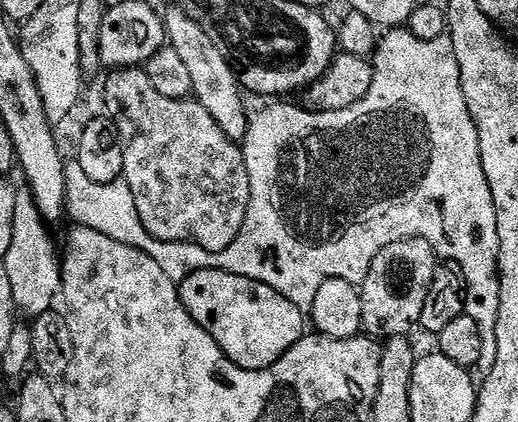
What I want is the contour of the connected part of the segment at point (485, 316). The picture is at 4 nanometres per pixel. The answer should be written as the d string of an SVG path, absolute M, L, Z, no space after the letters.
M392 28L387 31L388 34L379 39L378 45L374 53L374 73L372 75L372 83L370 84L370 90L366 92L366 96L362 96L362 100L358 100L358 104L350 104L350 108L342 108L338 112L317 112L315 110L309 110L303 105L297 104L297 106L291 106L291 101L288 100L276 100L273 106L268 106L260 115L253 117L248 124L248 132L243 138L242 149L244 151L244 163L248 169L248 175L250 176L250 204L248 205L248 211L246 212L246 220L242 224L242 228L238 232L238 236L234 240L234 244L230 244L230 248L226 248L222 252L215 254L209 250L203 250L194 245L193 242L163 242L158 240L150 232L146 232L146 228L142 224L142 220L138 216L136 211L136 205L134 204L134 192L130 192L130 188L122 180L114 182L107 182L106 184L98 184L94 180L90 180L90 176L86 176L86 172L82 172L82 164L79 160L72 160L65 165L64 175L66 176L66 200L64 201L66 207L67 217L78 226L89 226L94 228L94 232L102 232L102 236L110 236L110 240L118 240L118 244L126 244L127 246L133 246L138 248L142 252L146 252L146 256L150 256L150 260L154 260L158 264L158 268L162 268L162 272L166 272L166 276L170 276L170 280L174 283L181 283L188 275L198 272L199 270L225 270L231 274L237 274L238 276L246 276L250 280L258 280L262 284L266 284L270 288L274 288L274 292L278 292L282 296L286 296L286 300L290 300L290 304L294 304L305 312L311 311L314 304L314 296L318 296L318 288L322 288L322 284L328 278L341 278L347 282L355 282L357 284L363 283L365 276L370 272L370 264L378 256L378 252L382 252L382 248L386 248L390 244L394 244L398 240L403 238L421 238L431 244L436 249L437 255L444 260L454 260L455 265L458 267L461 274L464 276L464 313L470 316L470 320L474 320L474 324L478 324L478 332L484 338L485 343L492 344L496 341L496 325L498 324L498 304L500 303L500 245L498 244L498 216L496 215L496 209L494 208L494 196L490 192L490 184L486 180L486 172L482 168L482 152L480 151L480 145L478 144L478 128L474 124L474 120L470 116L470 108L466 104L466 96L462 92L462 76L460 75L460 69L458 68L458 56L454 56L454 44L451 37L443 36L436 40L420 40L417 36L414 36L408 28Z

